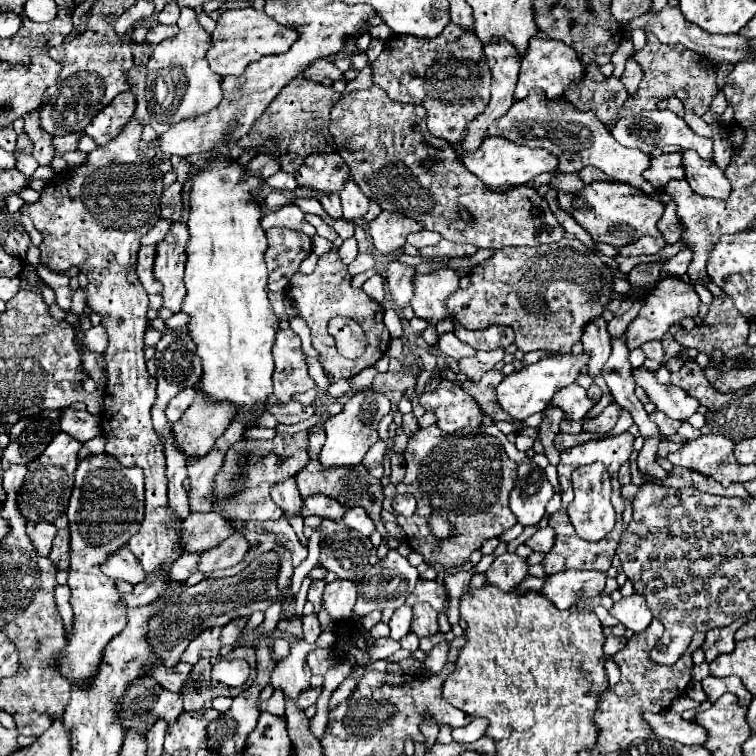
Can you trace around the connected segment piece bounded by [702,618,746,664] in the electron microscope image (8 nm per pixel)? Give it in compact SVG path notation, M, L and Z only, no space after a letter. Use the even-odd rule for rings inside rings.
M738 618L734 624L726 626L726 628L714 628L710 632L706 632L706 642L702 644L702 650L704 650L704 658L706 662L710 664L718 654L722 652L732 652L734 650L734 644L732 644L732 638L734 638L734 632L746 624L746 618Z

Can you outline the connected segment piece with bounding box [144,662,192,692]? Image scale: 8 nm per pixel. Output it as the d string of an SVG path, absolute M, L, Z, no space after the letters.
M180 662L180 664L172 666L172 668L168 668L168 666L164 666L164 664L158 664L158 666L154 666L152 670L148 670L148 674L144 674L144 676L154 678L154 680L160 682L160 686L164 686L166 690L182 692L180 688L182 688L182 684L184 684L184 680L186 680L186 674L188 674L190 670L192 670L192 666L188 666L188 664L184 664L184 662Z

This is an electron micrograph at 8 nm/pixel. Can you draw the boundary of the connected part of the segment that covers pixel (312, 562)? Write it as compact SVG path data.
M319 529L314 530L309 538L307 558L294 569L290 587L294 592L294 597L299 592L304 577L319 563L321 541L321 531Z

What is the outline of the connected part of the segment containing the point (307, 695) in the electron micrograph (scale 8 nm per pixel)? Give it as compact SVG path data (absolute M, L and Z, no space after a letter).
M308 688L306 692L302 692L302 694L300 694L300 698L298 698L298 702L296 702L296 704L298 704L300 708L308 708L308 706L316 704L316 700L318 700L320 692L322 692L322 688Z

